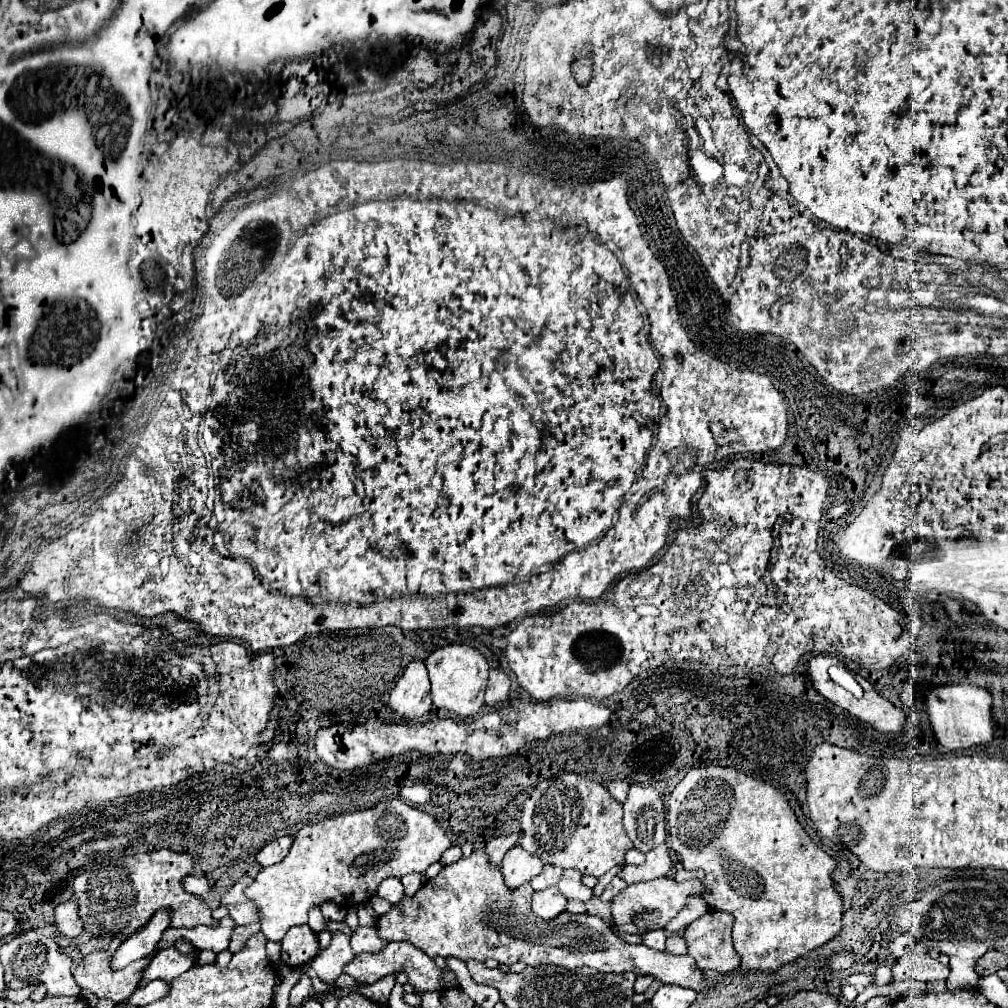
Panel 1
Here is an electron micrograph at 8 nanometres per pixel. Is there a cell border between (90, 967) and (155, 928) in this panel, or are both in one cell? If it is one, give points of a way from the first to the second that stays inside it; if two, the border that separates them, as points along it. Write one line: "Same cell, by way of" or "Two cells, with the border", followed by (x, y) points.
Two cells, with the border (119, 946), (116, 952), (109, 958), (109, 968), (114, 971), (123, 970), (131, 962), (154, 954)

